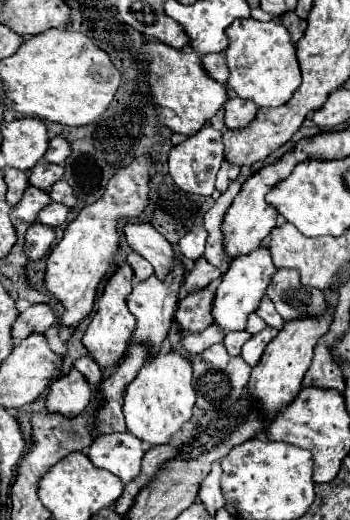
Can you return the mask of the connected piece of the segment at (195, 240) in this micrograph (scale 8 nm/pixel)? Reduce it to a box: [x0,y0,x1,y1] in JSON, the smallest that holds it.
[179,227,207,261]

